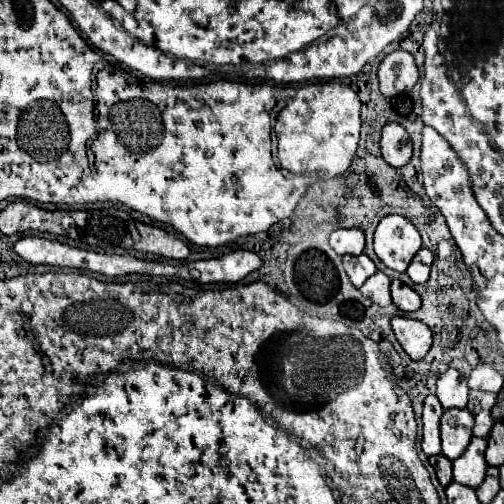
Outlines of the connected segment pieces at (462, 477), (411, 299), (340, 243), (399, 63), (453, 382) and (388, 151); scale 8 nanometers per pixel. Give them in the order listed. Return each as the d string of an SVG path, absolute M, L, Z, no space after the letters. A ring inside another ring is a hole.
M471 438L467 450L453 460L453 480L471 488L477 488L487 470L485 462L485 450L487 450L487 440L485 438Z
M399 280L391 282L391 298L393 298L395 306L403 312L413 312L421 306L419 294L413 288L409 288L407 284L401 284Z
M351 228L351 230L335 230L329 238L331 248L337 254L361 254L365 248L365 236L363 230Z
M395 50L387 54L385 60L379 64L379 88L385 98L409 94L417 80L419 72L415 60L405 50Z
M447 368L437 380L437 398L441 400L443 408L465 408L467 406L467 378L461 376L459 370Z
M397 122L385 124L381 134L383 160L393 168L401 168L411 160L411 154L413 154L413 146L407 132Z

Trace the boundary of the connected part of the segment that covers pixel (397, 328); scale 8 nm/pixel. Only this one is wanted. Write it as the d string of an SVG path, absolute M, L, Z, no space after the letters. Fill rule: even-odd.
M395 316L391 318L391 326L395 332L395 338L403 346L403 350L411 356L411 360L421 360L429 352L431 330L427 324L405 316Z

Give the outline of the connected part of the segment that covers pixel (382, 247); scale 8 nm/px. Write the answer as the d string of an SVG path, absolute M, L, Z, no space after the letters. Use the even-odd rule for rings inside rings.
M391 214L379 222L373 246L375 254L387 268L405 272L411 258L421 248L421 236L405 216Z

